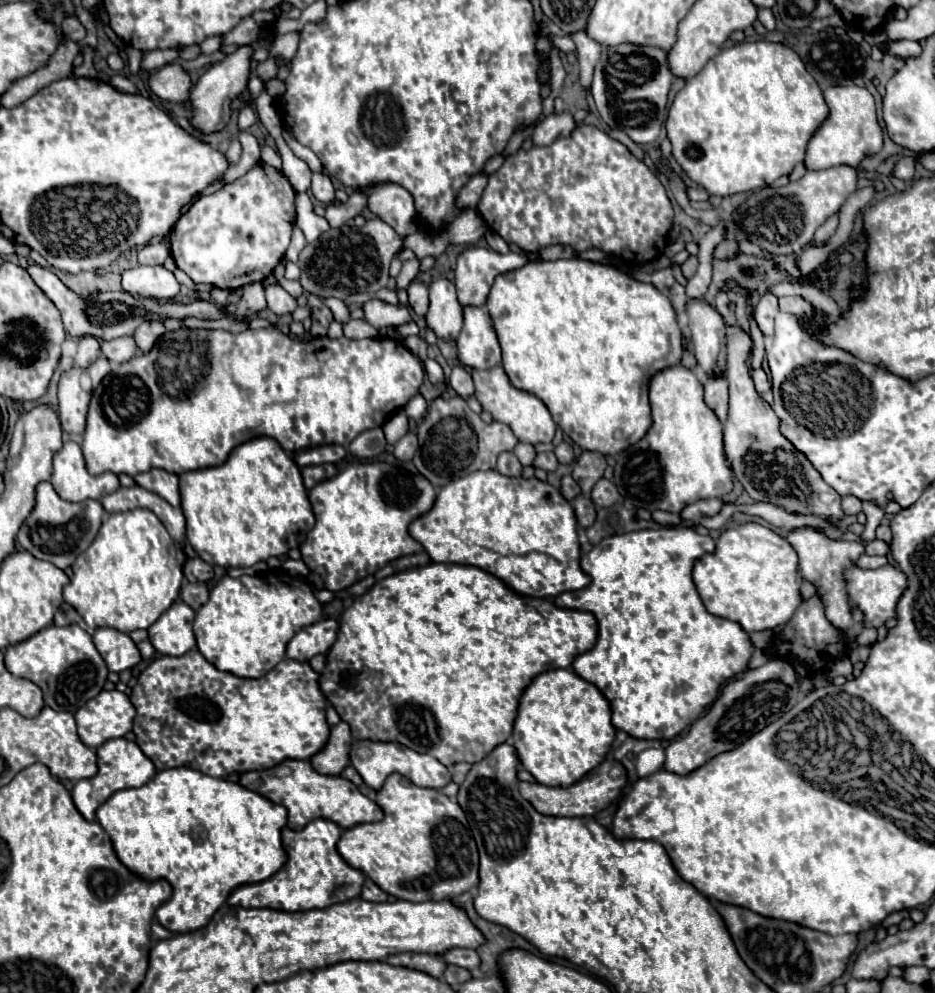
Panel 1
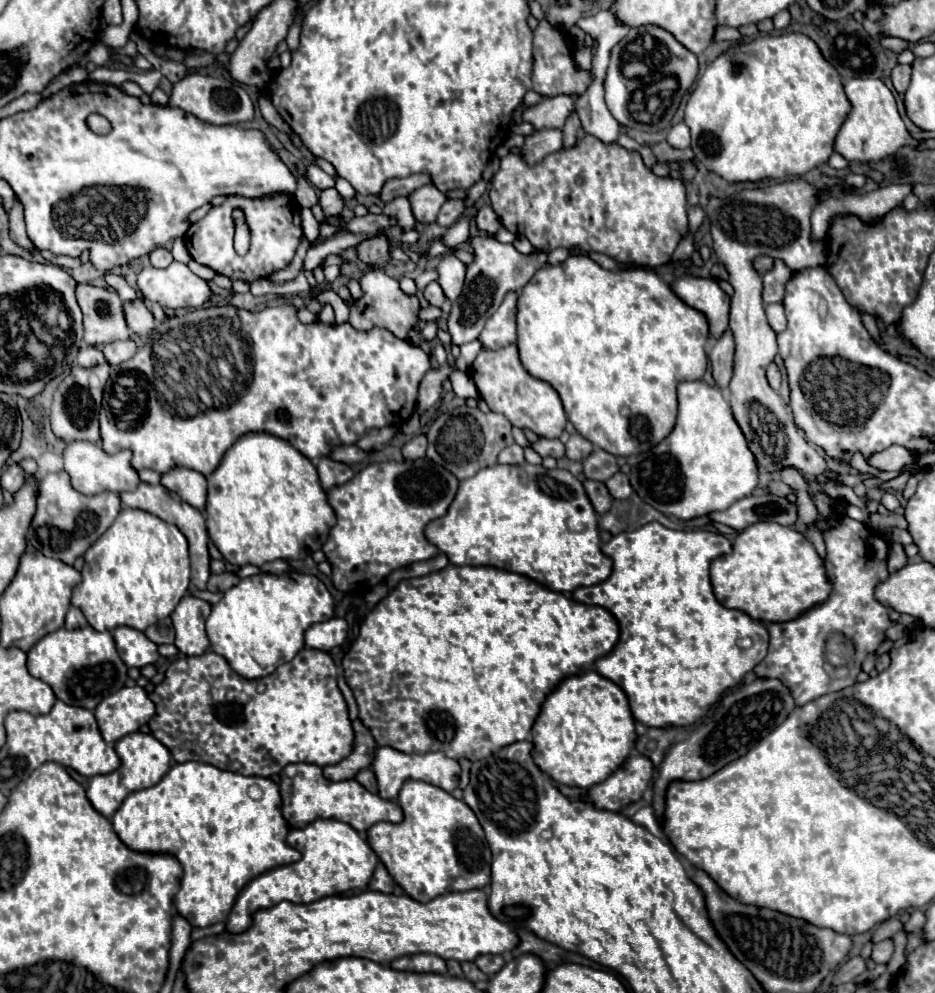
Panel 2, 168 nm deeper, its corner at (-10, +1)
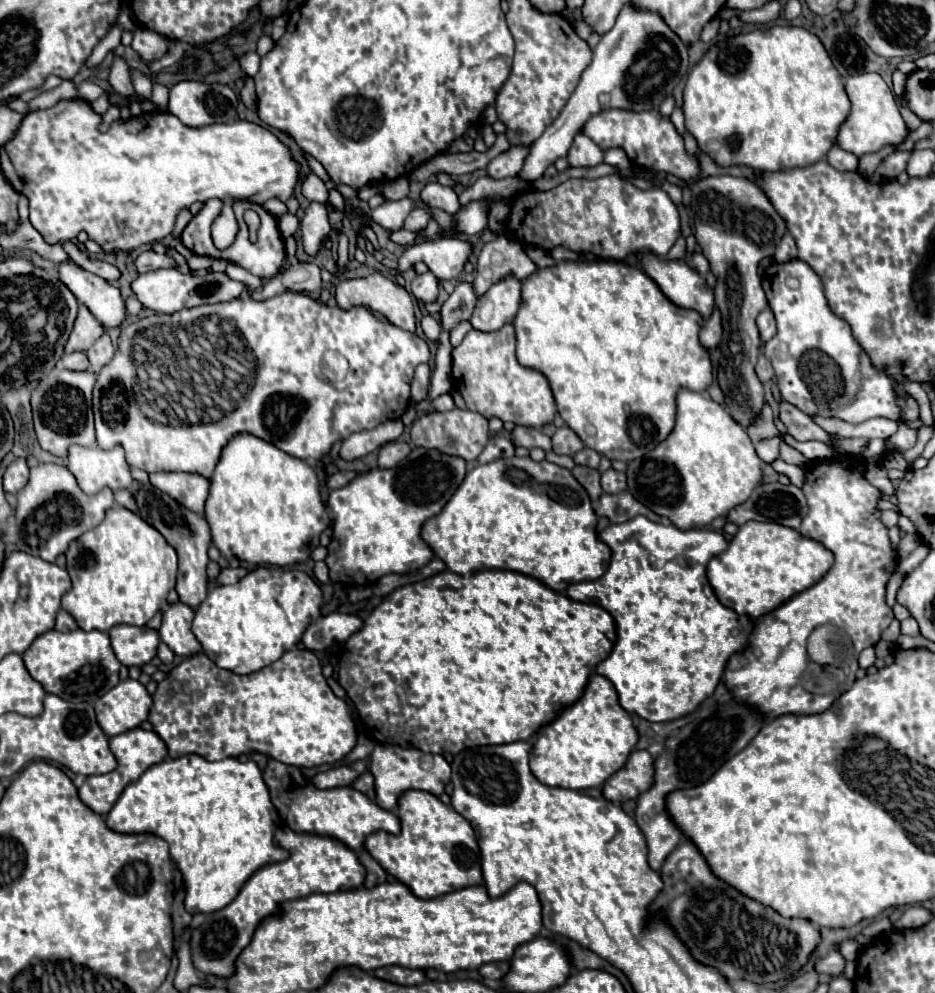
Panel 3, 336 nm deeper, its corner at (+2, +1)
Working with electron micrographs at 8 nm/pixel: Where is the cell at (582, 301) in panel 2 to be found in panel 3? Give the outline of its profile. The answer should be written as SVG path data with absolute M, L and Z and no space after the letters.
M556 262L550 268L540 268L526 280L522 280L522 300L520 308L514 316L514 330L516 330L516 358L524 368L532 368L542 372L552 388L558 414L566 422L568 428L572 428L580 440L596 450L598 454L610 458L610 460L622 460L630 462L634 458L646 456L650 450L654 450L674 428L674 416L676 416L676 392L680 388L704 392L712 384L712 364L710 364L710 352L700 344L698 332L702 324L702 316L696 310L686 310L676 304L672 304L658 288L658 284L646 276L640 268L628 266L622 262Z

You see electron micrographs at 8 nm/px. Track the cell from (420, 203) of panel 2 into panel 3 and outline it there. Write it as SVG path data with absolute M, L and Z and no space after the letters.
M430 182L422 188L420 192L420 200L430 206L430 208L440 208L444 212L450 212L450 214L456 214L460 210L460 204L458 204L458 196L452 188L448 186L442 186L438 182Z

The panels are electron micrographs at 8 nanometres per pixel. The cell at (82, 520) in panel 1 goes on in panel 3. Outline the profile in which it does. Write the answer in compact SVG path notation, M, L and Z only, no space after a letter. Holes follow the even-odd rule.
M38 464L30 468L28 484L18 492L18 506L16 506L16 548L38 556L48 562L56 562L60 554L64 554L72 540L80 534L96 528L104 518L104 512L114 504L114 494L110 488L100 490L94 496L84 494L74 476L62 464ZM60 494L60 510L46 510L44 506Z

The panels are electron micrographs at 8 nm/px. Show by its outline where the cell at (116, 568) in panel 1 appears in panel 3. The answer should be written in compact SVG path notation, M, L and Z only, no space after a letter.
M124 506L106 510L102 524L76 538L66 552L66 570L72 578L72 588L62 596L62 608L74 616L82 630L110 630L116 624L144 626L166 604L168 592L176 586L178 556L176 550L138 514Z

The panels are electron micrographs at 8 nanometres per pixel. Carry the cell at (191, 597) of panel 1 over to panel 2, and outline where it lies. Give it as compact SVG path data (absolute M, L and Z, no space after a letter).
M224 572L224 574L212 574L208 580L208 590L210 592L226 592L228 588L236 586L240 582L236 572Z

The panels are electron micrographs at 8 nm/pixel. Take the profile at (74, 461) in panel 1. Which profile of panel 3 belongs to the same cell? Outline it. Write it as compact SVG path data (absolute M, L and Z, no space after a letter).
M72 444L68 448L66 468L74 474L84 494L96 494L102 488L120 490L132 484L130 466L126 464L124 450L120 446L102 450L98 446L86 448Z

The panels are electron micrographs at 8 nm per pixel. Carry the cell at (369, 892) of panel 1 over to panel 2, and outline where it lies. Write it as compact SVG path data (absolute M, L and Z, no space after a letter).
M382 862L376 866L376 872L370 880L370 890L378 890L378 892L386 892L386 894L390 894L394 890L394 878L390 876L390 872L386 870L386 866Z

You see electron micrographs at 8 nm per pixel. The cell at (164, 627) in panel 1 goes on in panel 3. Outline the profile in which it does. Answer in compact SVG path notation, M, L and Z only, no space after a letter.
M184 602L170 604L162 616L164 618L162 618L162 628L160 628L160 638L162 642L168 644L168 648L174 654L192 656L202 650L200 642L190 630L190 624L194 620L194 610L188 604Z

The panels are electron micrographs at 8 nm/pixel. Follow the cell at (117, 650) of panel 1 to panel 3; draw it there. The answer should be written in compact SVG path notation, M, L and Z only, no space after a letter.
M114 626L108 630L112 650L124 666L144 666L156 656L160 636L156 630L138 626Z

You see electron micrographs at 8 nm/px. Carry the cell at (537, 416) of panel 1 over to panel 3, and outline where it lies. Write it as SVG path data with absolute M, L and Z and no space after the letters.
M506 324L500 332L490 332L490 334L470 330L466 334L466 338L462 340L462 344L452 350L452 360L454 360L452 362L452 380L454 380L454 386L458 388L458 392L462 394L462 398L466 400L468 410L480 412L486 418L500 418L502 422L514 422L516 426L542 428L542 426L550 424L556 414L552 390L548 386L548 380L540 372L518 364L516 354L514 354L514 344L516 344L516 338L514 338L512 324Z

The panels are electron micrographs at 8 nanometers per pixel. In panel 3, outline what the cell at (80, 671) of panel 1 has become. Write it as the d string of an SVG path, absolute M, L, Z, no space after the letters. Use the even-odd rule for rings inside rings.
M80 628L72 632L48 630L30 644L30 648L24 652L22 658L30 676L38 680L48 694L60 696L62 700L68 702L92 702L92 692L94 700L98 700L100 696L104 696L104 692L108 692L120 682L118 680L120 662L112 652L108 634L100 630L92 632L84 632ZM92 670L94 670L94 684L92 684Z

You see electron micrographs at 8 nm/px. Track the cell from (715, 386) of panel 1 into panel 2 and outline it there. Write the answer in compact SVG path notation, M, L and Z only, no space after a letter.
M726 330L720 338L714 340L714 346L710 352L712 374L720 388L728 386L732 378L732 358L734 358L734 340L732 340L732 332Z

